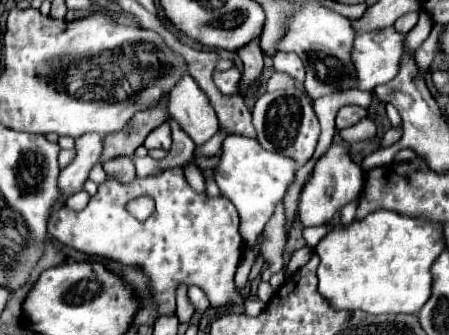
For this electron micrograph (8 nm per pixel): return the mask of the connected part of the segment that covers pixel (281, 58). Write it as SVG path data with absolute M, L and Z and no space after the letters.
M276 52L274 54L274 68L278 72L290 74L296 82L304 82L304 64L296 52Z

